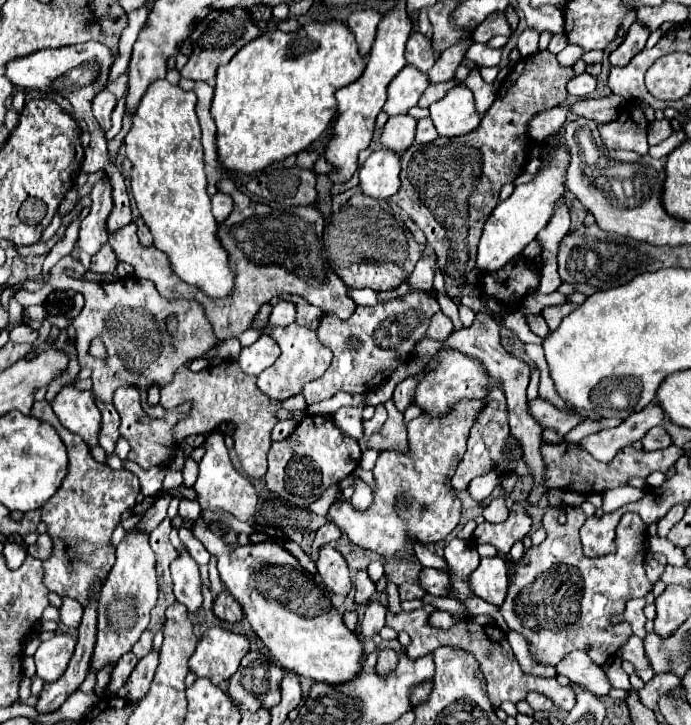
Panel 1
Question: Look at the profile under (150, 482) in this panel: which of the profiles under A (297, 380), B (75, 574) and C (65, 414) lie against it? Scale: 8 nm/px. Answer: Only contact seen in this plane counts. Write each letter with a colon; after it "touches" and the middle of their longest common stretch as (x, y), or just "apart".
A: apart
B: touches (135, 476)
C: apart

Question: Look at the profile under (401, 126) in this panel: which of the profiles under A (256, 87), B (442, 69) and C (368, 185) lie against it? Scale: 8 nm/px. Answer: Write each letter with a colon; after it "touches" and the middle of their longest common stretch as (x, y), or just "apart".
A: apart
B: apart
C: touches (391, 150)

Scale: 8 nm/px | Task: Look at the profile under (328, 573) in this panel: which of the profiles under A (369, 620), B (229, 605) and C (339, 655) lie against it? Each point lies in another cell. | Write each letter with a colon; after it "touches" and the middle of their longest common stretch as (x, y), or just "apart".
A: apart
B: apart
C: touches (324, 585)

